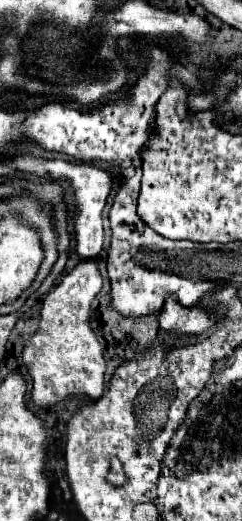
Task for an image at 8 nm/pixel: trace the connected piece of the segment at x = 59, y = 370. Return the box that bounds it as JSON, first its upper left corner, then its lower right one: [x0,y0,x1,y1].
[23,259,105,407]

